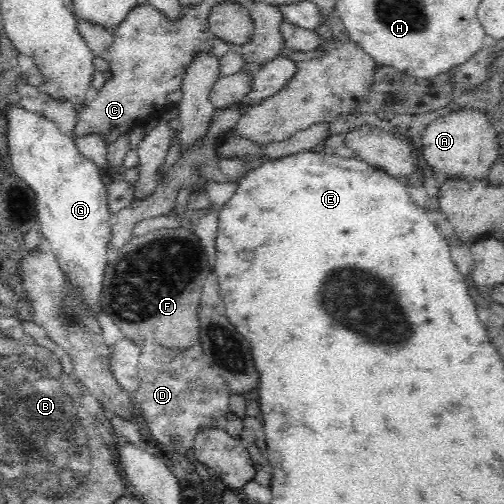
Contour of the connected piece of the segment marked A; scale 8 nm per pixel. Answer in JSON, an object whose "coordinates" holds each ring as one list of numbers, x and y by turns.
{"coordinates":[[458,111,433,120,422,136,424,160,436,174,446,174,448,179,477,181,488,176,491,166,500,158,497,135,500,131,488,122,480,111]]}

